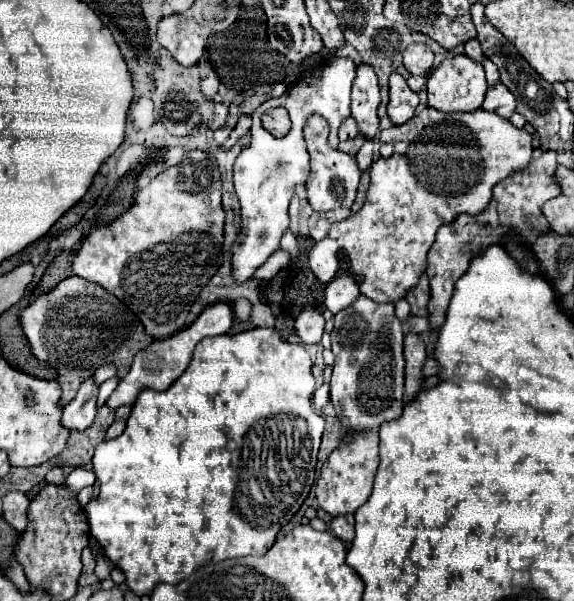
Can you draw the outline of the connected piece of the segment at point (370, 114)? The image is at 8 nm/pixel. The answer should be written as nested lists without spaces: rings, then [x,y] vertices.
[[[369,65],[357,67],[357,77],[351,93],[351,117],[357,121],[357,129],[365,139],[373,139],[379,127],[379,85],[377,75]]]

